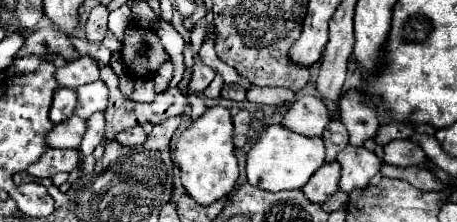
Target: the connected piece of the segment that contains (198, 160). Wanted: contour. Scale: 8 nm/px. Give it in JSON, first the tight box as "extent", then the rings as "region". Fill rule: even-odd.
{"extent":[174,107,238,205],"region":[[[210,107],[200,119],[184,129],[176,141],[174,157],[180,169],[180,181],[186,193],[200,205],[210,205],[226,195],[236,185],[238,161],[232,141],[232,117],[224,107]]]}

